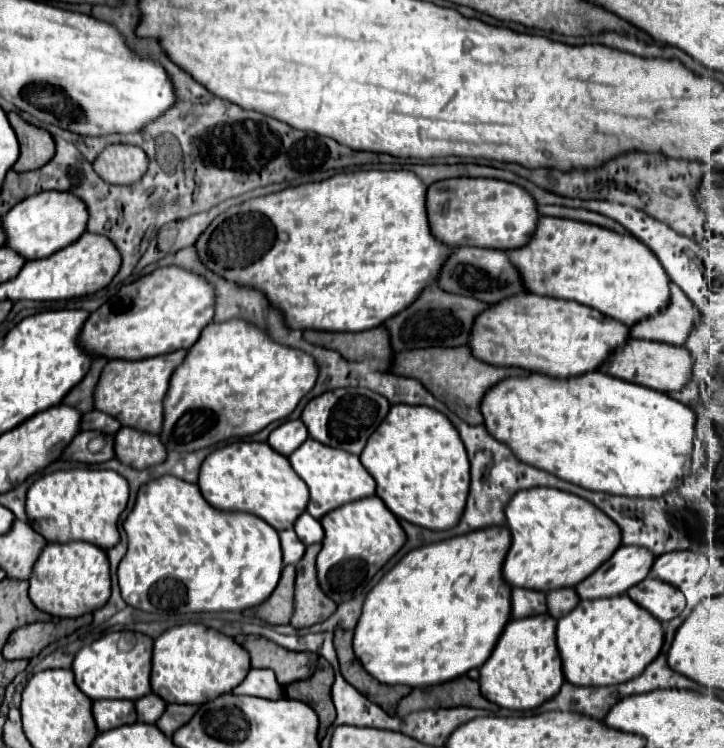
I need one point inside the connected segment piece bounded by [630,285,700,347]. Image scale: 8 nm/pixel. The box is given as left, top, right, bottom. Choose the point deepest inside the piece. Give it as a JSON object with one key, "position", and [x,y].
{"position":[673,326]}

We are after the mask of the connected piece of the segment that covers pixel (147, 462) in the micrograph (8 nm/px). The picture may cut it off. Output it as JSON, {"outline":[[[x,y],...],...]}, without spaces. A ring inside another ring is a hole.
{"outline":[[[122,427],[116,433],[116,459],[124,465],[146,469],[164,463],[168,451],[158,435],[138,431],[132,427]]]}

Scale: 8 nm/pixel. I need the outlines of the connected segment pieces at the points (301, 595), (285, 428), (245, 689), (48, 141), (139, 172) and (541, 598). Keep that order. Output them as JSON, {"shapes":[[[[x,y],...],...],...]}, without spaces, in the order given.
{"shapes":[[[[320,543],[306,547],[304,557],[296,565],[296,593],[294,593],[294,615],[290,625],[296,629],[326,621],[334,611],[336,603],[324,595],[316,579],[316,555]]],[[[296,419],[296,421],[284,421],[280,427],[276,427],[270,437],[268,437],[268,445],[278,451],[280,455],[290,455],[294,453],[304,441],[308,439],[308,429],[306,425]]],[[[252,669],[246,679],[232,691],[236,695],[254,695],[264,699],[280,699],[284,697],[282,685],[278,685],[274,671],[270,669]]],[[[8,113],[8,119],[20,141],[20,157],[12,169],[24,173],[44,167],[54,157],[56,151],[56,143],[52,135],[46,129],[38,129],[26,123],[18,113]]],[[[110,145],[106,147],[94,165],[94,171],[112,185],[138,183],[148,171],[148,155],[134,145]]],[[[512,589],[512,617],[530,617],[546,613],[546,595],[542,591],[524,591]]]]}

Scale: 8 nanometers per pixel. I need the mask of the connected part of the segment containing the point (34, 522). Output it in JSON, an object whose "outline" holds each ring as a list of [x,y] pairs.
{"outline":[[[66,469],[54,471],[40,477],[30,485],[26,493],[28,523],[46,541],[68,543],[68,541],[90,541],[102,549],[110,549],[118,543],[120,535],[116,529],[120,513],[128,503],[128,481],[108,469]]]}

